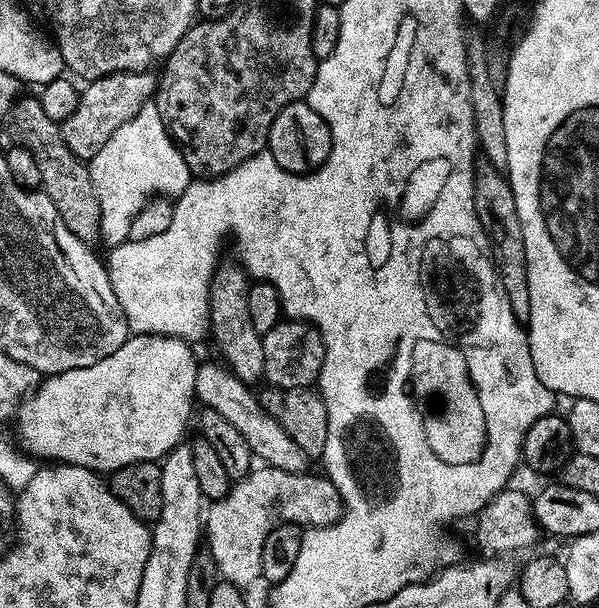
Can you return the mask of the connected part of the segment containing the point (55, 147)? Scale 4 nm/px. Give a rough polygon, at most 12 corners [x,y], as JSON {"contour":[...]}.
{"contour":[[35,95],[10,113],[19,143],[42,173],[40,188],[66,230],[100,240],[88,164],[62,142]]}

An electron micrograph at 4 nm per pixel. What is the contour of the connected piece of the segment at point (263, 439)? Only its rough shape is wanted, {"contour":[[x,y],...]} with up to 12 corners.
{"contour":[[223,363],[196,369],[196,400],[257,461],[302,472],[310,457]]}

